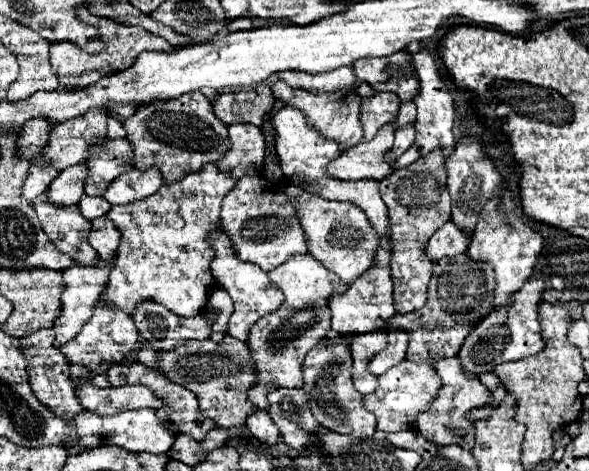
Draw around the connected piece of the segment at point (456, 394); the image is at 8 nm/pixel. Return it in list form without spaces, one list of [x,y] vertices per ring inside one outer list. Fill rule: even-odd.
[[[457,356],[431,360],[431,364],[443,378],[443,386],[441,386],[435,402],[431,404],[431,408],[417,416],[417,430],[421,432],[423,438],[427,438],[427,442],[431,442],[435,446],[457,444],[465,450],[471,450],[475,446],[475,426],[467,416],[473,408],[481,408],[481,406],[487,406],[489,402],[493,402],[493,396],[479,380],[475,380],[463,372]]]

